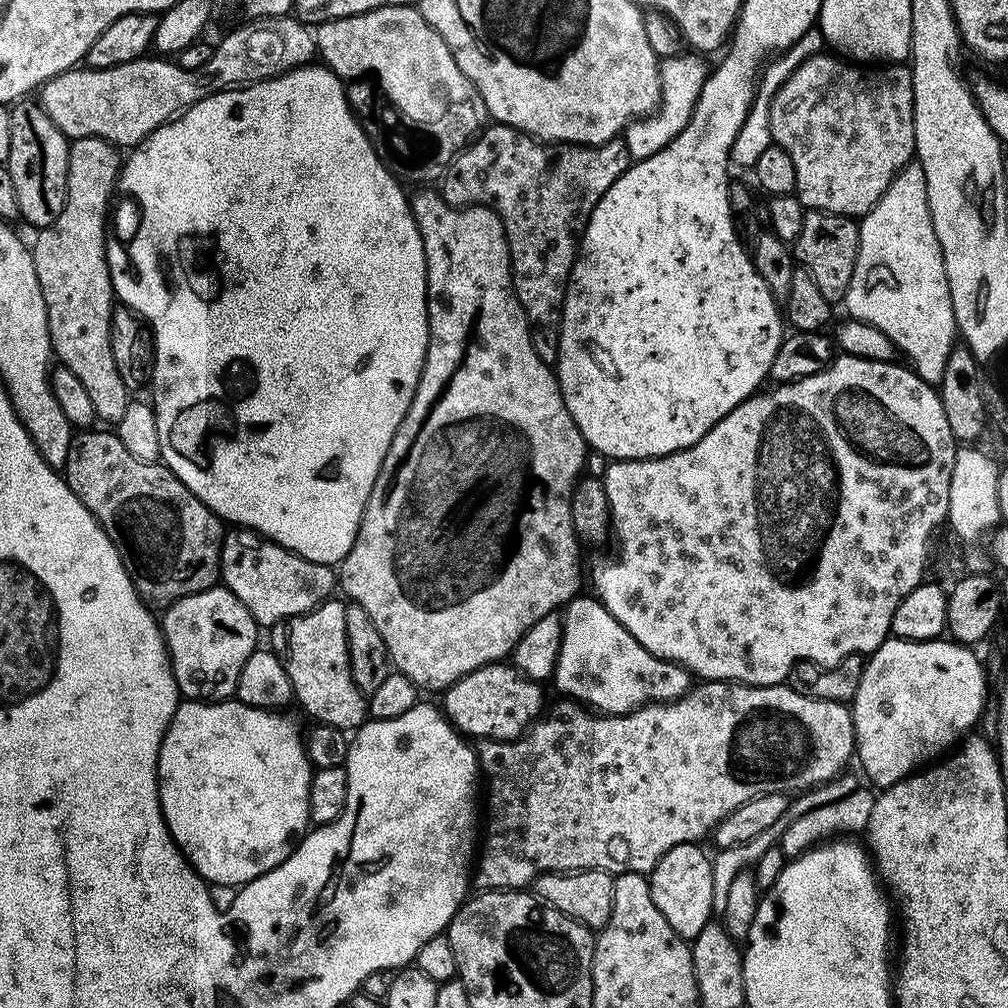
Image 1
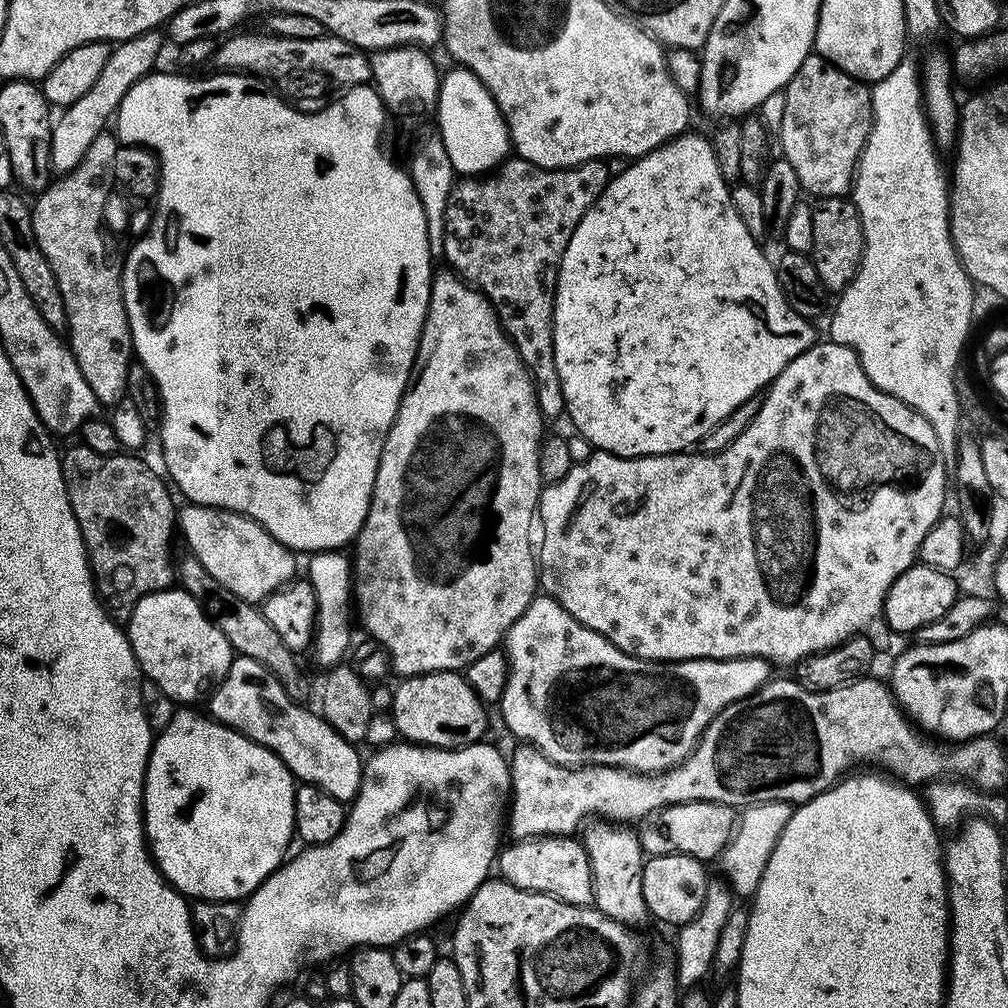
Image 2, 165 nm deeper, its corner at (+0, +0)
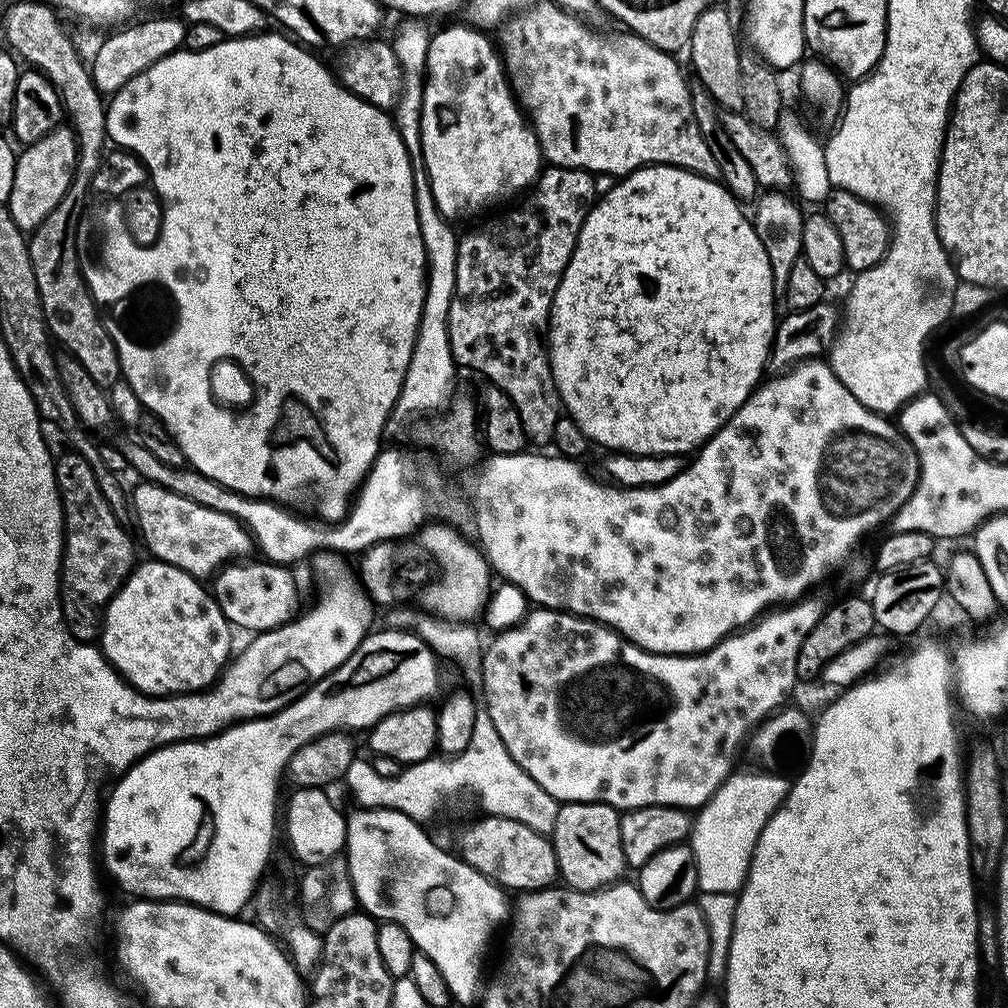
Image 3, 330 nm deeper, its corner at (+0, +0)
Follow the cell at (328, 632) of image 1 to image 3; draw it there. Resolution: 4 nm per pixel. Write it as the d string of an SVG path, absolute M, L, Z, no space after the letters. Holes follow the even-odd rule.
M232 562L215 573L210 591L220 605L221 614L237 629L245 628L248 634L269 632L289 623L297 615L296 580L287 567L271 562Z

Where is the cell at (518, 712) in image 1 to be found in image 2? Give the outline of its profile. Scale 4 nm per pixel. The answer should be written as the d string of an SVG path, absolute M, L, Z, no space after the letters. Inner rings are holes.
M431 672L425 676L410 676L399 681L392 696L390 715L397 733L405 741L430 748L464 748L485 739L488 712L470 686L467 675L460 672Z

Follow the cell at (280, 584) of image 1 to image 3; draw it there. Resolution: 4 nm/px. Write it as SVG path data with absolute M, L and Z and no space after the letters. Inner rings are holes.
M147 482L137 483L137 488L130 492L130 512L136 515L136 524L140 527L140 536L149 548L151 555L159 560L161 565L181 568L189 572L189 577L211 577L229 562L240 562L254 552L252 533L231 514L222 514L222 510L210 510L206 506L198 506L198 502L190 502L182 494L174 494L157 484Z

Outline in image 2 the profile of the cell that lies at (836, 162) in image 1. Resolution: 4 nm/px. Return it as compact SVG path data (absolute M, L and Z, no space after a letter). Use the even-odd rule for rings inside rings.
M809 54L802 62L802 66L798 66L798 70L794 74L794 78L790 78L788 87L783 89L782 97L784 96L784 109L780 112L780 140L778 136L778 148L782 151L782 159L790 162L790 166L794 166L794 174L798 174L798 182L801 189L805 193L808 192L812 198L819 198L821 196L842 196L847 197L851 193L853 183L856 178L856 166L860 162L860 155L862 154L868 135L872 129L872 89L865 81L855 80L850 74L846 74L842 69L835 68L835 66L828 60L823 60L822 57Z

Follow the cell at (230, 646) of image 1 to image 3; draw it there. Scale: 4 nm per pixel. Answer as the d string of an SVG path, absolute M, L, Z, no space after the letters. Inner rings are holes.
M155 558L133 567L120 591L103 609L98 647L112 667L146 696L179 696L207 689L223 673L233 655L233 625L221 614L216 597L205 585L204 588L200 585L203 583L188 582L192 584L181 588L176 584L160 584L160 571L162 565Z

